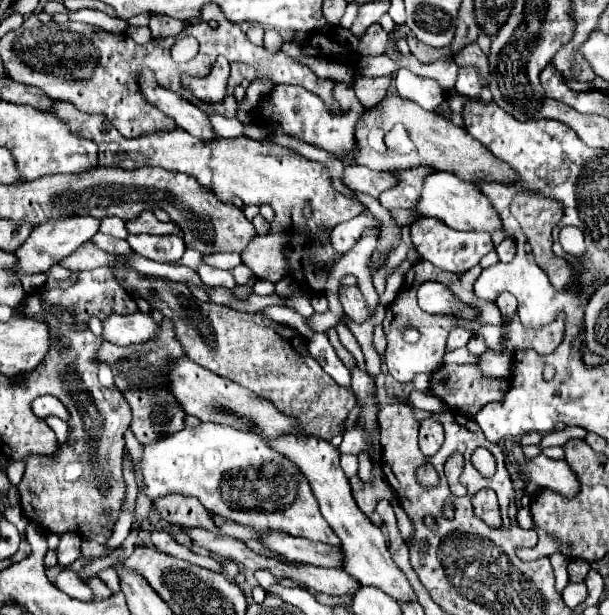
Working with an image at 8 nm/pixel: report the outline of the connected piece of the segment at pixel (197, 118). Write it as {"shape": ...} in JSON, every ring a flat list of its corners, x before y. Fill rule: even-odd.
{"shape":[[142,70,142,74,138,74,138,82,142,82,142,94,146,94,146,98,150,98,150,102,154,102,158,110,174,118,180,128,204,140,212,140,216,136,206,114,192,102,174,94,172,90,162,90,162,86,154,82,154,74,150,74,150,70]]}

